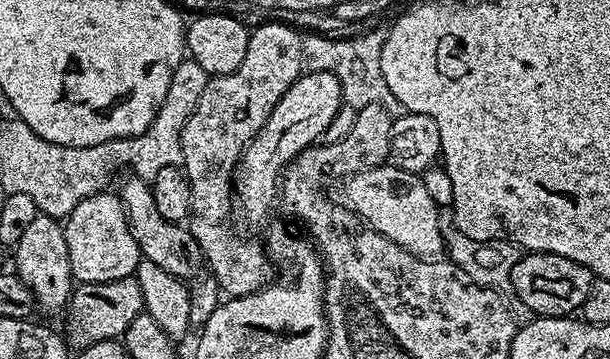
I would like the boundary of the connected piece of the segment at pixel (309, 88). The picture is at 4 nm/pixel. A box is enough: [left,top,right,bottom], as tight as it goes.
[232,70,343,221]

